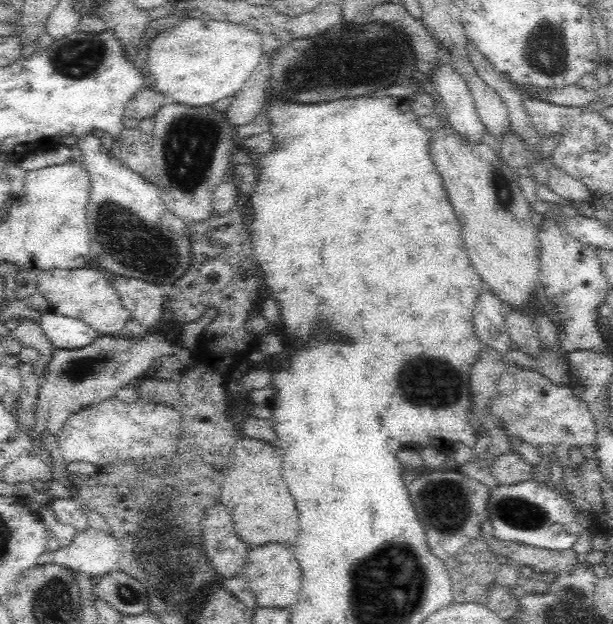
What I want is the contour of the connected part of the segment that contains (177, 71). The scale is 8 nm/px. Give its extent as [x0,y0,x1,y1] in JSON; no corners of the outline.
[147,18,262,108]

